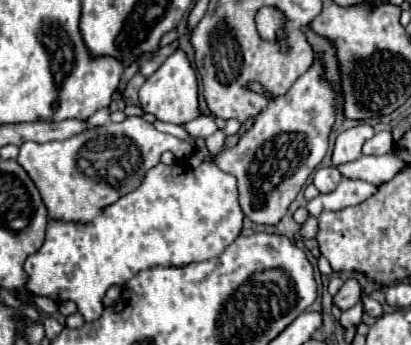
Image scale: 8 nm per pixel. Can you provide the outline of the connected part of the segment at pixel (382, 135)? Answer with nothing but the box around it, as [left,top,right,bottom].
[363,131,393,155]

